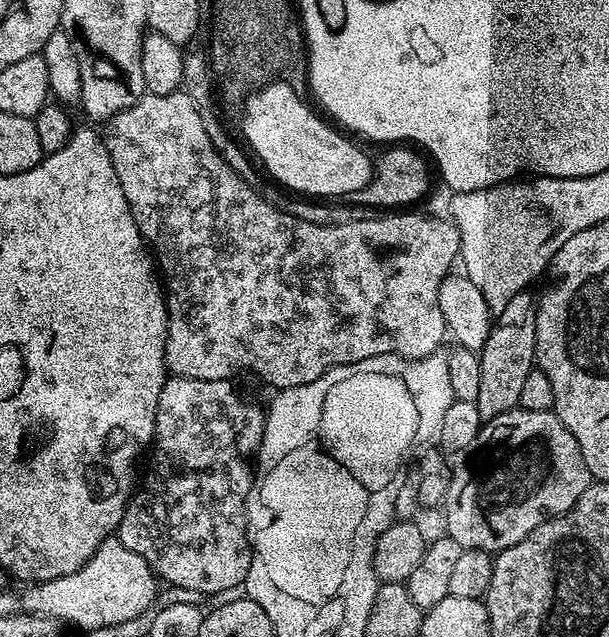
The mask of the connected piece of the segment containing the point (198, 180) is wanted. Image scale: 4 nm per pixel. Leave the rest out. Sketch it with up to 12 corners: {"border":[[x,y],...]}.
{"border":[[185,91],[104,125],[166,367],[275,390],[448,334],[453,220],[317,226]]}

